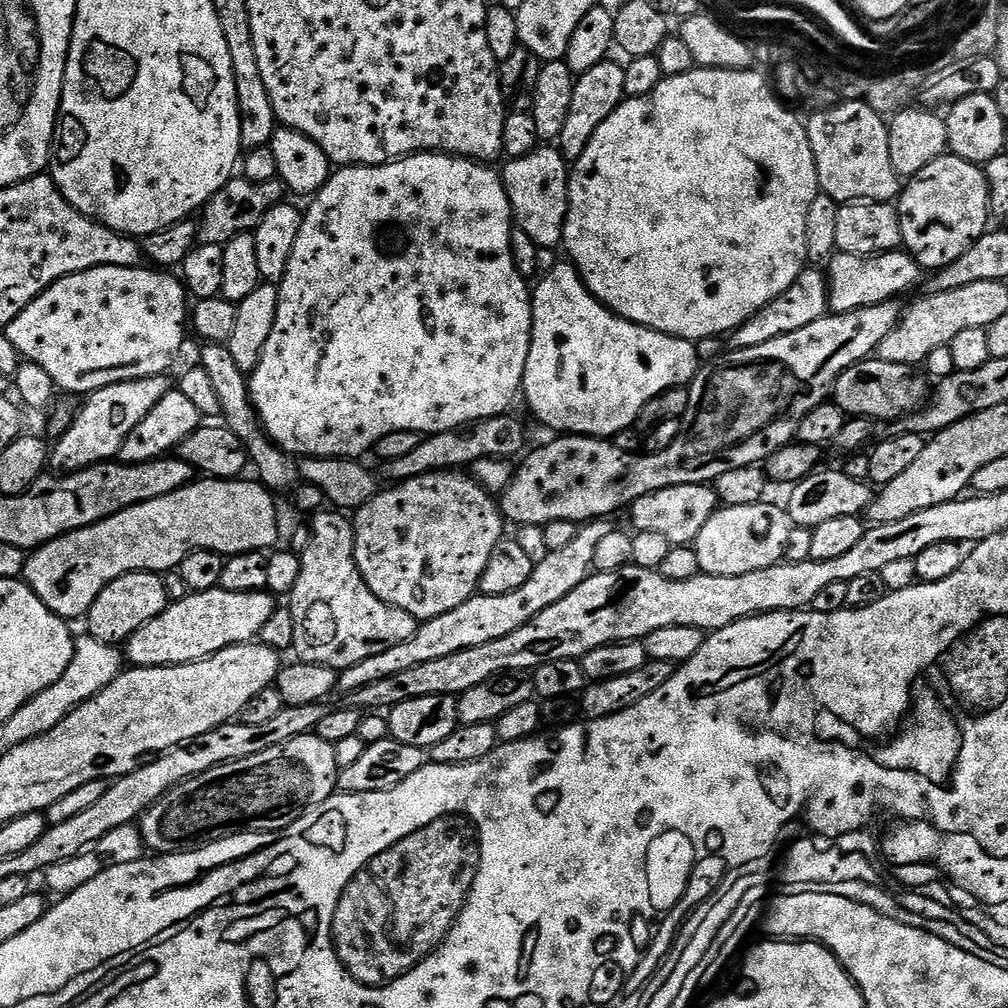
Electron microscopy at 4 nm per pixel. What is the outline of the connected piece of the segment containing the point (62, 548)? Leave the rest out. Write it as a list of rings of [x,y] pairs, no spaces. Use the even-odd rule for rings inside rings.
[[[200,478],[193,483],[187,484],[185,488],[174,490],[162,498],[154,498],[150,502],[135,504],[126,510],[122,510],[118,514],[114,514],[110,518],[100,520],[96,524],[79,528],[73,532],[67,532],[65,536],[59,536],[57,540],[52,540],[49,544],[40,545],[39,548],[35,549],[35,551],[27,557],[24,565],[23,579],[26,581],[28,587],[34,590],[34,594],[38,594],[38,598],[42,598],[42,602],[50,611],[54,614],[58,614],[66,621],[75,622],[79,616],[80,619],[87,617],[94,598],[98,598],[98,594],[102,594],[104,587],[110,582],[114,582],[114,578],[122,578],[122,574],[130,574],[131,572],[155,572],[157,574],[163,574],[169,570],[179,569],[182,561],[188,557],[188,553],[197,548],[218,552],[225,557],[237,556],[239,552],[259,552],[261,550],[271,549],[273,547],[271,544],[276,540],[276,504],[272,501],[272,496],[273,493],[265,488],[263,484],[259,482],[253,482],[253,484],[251,484],[248,478],[237,478],[235,480]]]

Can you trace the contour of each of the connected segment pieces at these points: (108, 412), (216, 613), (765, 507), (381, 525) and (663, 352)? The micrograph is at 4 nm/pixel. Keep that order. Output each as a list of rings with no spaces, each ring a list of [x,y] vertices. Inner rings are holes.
[[[171,375],[151,376],[150,378],[138,378],[118,382],[114,386],[102,386],[102,390],[87,393],[84,405],[72,418],[72,424],[62,433],[59,433],[60,441],[50,448],[50,464],[57,473],[67,474],[81,472],[83,468],[89,468],[95,464],[107,464],[115,461],[122,450],[122,442],[166,398],[168,392],[173,391],[174,380]]]
[[[219,587],[205,592],[193,592],[182,598],[182,602],[171,602],[165,612],[158,614],[158,618],[135,632],[130,641],[131,663],[136,666],[189,664],[238,642],[255,641],[266,618],[274,614],[277,606],[277,597],[267,590],[234,594]]]
[[[761,502],[750,506],[720,506],[716,513],[702,526],[698,538],[694,542],[698,554],[698,566],[701,573],[706,576],[737,576],[750,574],[750,570],[762,570],[766,566],[774,566],[784,560],[786,542],[790,538],[790,523],[787,511],[776,504]]]
[[[449,470],[446,472],[431,472],[422,474],[418,478],[399,481],[395,486],[388,486],[385,490],[380,490],[372,500],[366,502],[354,512],[354,527],[356,529],[356,565],[370,590],[382,602],[394,606],[398,610],[406,610],[417,622],[423,622],[430,618],[438,618],[438,614],[446,614],[446,610],[454,610],[454,606],[462,606],[470,597],[477,595],[482,570],[486,570],[486,562],[490,562],[490,554],[494,554],[494,546],[505,539],[506,521],[504,513],[500,511],[497,497],[491,496],[477,480],[472,479],[471,475],[465,474],[460,470]]]
[[[571,262],[556,263],[548,274],[539,277],[538,283],[537,288],[535,285],[531,289],[532,341],[526,358],[522,400],[528,403],[537,422],[553,428],[553,433],[615,438],[622,430],[635,425],[646,402],[671,388],[691,385],[700,371],[702,359],[693,341],[667,336],[611,312],[593,296]]]

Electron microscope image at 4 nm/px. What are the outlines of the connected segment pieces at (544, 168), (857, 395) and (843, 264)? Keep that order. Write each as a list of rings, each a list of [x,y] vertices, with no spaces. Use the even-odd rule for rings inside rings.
[[[541,146],[522,158],[508,160],[505,165],[505,168],[502,168],[502,179],[508,201],[512,207],[512,218],[515,227],[522,234],[526,234],[526,238],[530,238],[530,242],[534,242],[537,248],[559,249],[564,238],[564,227],[568,217],[569,161],[564,159],[559,147]]]
[[[879,358],[863,360],[861,364],[847,368],[836,379],[834,403],[848,418],[871,418],[876,422],[879,420],[895,422],[901,416],[919,412],[930,395],[929,381],[916,372],[919,371],[910,364],[895,364]]]
[[[837,251],[826,265],[828,306],[833,313],[853,312],[866,306],[878,306],[887,300],[903,297],[903,292],[920,280],[922,269],[907,251],[881,252],[878,256],[855,256]]]

